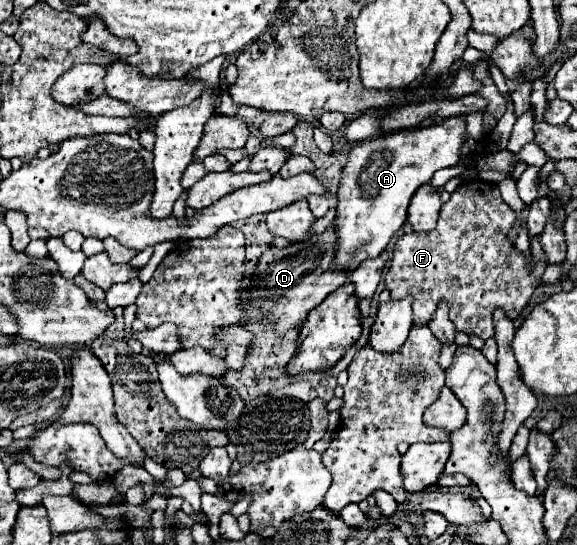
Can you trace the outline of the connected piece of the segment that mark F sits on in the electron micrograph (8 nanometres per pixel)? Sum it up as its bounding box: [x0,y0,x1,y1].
[385,180,547,340]

